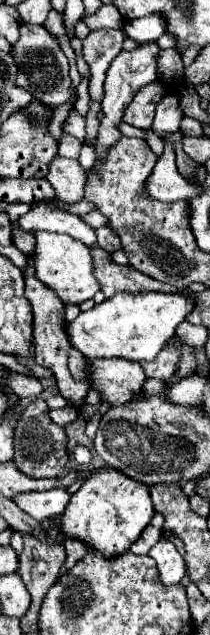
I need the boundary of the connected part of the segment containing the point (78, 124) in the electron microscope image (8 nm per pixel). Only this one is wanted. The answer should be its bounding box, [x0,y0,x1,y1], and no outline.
[62,109,84,139]

